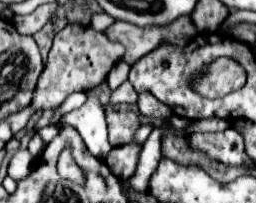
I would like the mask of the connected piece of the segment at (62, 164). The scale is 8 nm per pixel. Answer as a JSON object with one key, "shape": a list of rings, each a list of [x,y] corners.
{"shape":[[[63,148],[61,156],[59,156],[59,174],[71,182],[77,182],[77,184],[83,184],[85,182],[85,172],[81,166],[77,166],[75,162],[69,162],[67,164],[67,156],[71,156],[71,148]]]}

